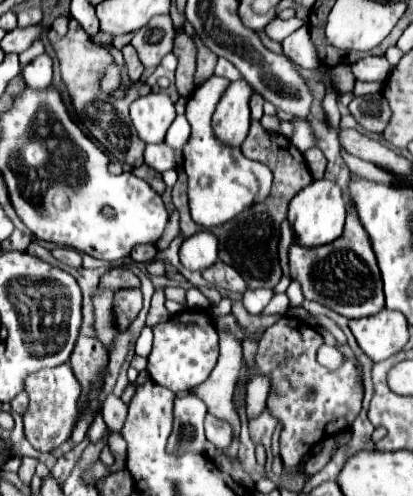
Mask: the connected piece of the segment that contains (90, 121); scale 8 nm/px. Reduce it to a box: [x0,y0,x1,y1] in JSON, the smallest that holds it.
[52,19,150,167]

